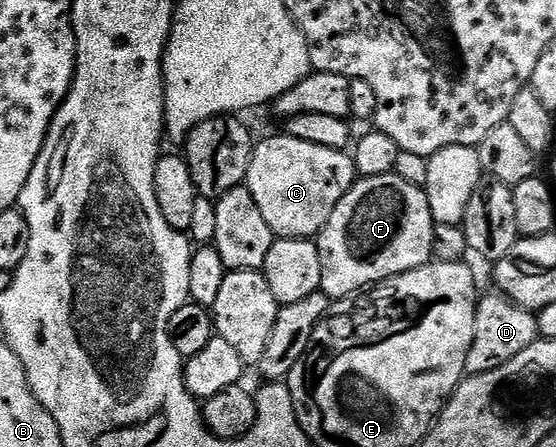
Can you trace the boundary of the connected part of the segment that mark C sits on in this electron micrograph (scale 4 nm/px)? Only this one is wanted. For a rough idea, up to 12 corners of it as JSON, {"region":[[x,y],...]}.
{"region":[[281,135],[246,187],[277,238],[312,239],[357,180],[347,152]]}

